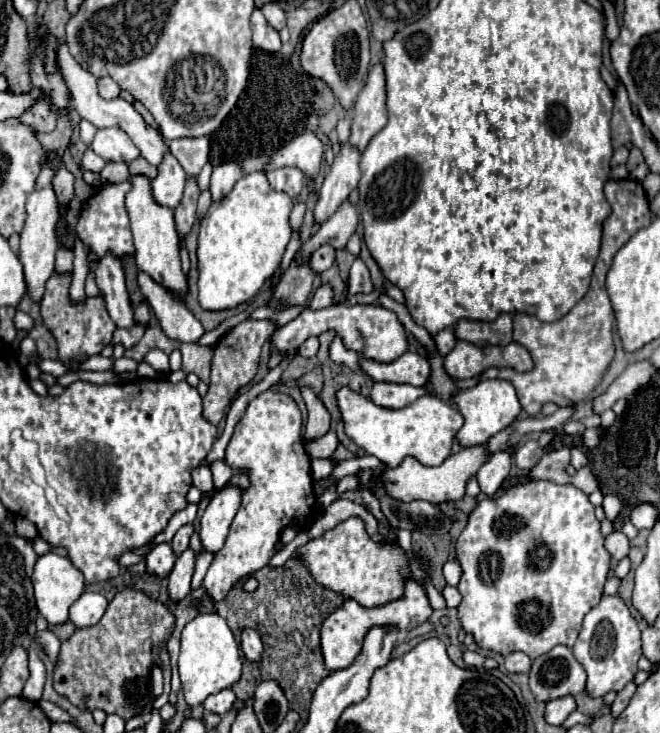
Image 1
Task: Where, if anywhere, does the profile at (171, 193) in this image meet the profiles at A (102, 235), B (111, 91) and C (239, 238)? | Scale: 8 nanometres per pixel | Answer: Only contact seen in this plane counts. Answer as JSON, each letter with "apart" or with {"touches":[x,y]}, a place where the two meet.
{"A":"apart","B":"apart","C":"apart"}

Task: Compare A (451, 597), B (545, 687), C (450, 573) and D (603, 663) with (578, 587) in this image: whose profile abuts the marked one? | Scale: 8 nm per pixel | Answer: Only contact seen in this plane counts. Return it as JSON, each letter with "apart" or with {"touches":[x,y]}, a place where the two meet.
{"A":{"touches":[461,596]},"B":{"touches":[550,650]},"C":{"touches":[462,571]},"D":{"touches":[583,620]}}

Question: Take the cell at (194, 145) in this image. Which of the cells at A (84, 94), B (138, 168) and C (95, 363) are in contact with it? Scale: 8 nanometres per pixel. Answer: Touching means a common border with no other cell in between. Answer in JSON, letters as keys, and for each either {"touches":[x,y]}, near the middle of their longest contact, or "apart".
{"A":{"touches":[168,146]},"B":"apart","C":"apart"}

